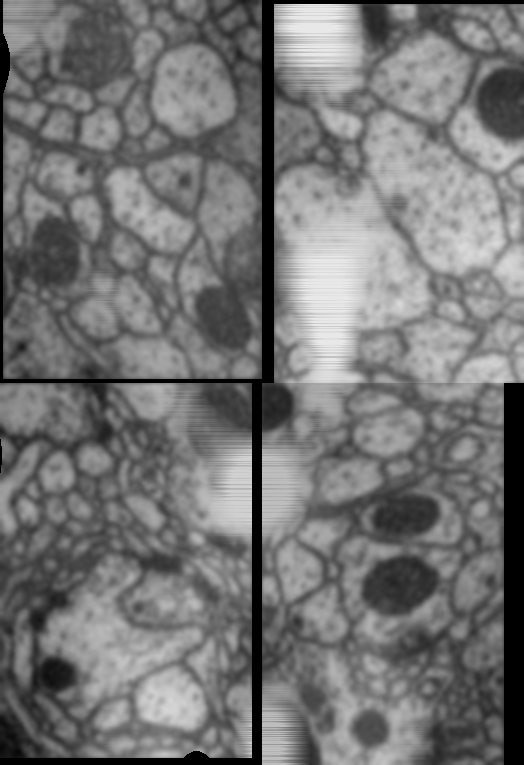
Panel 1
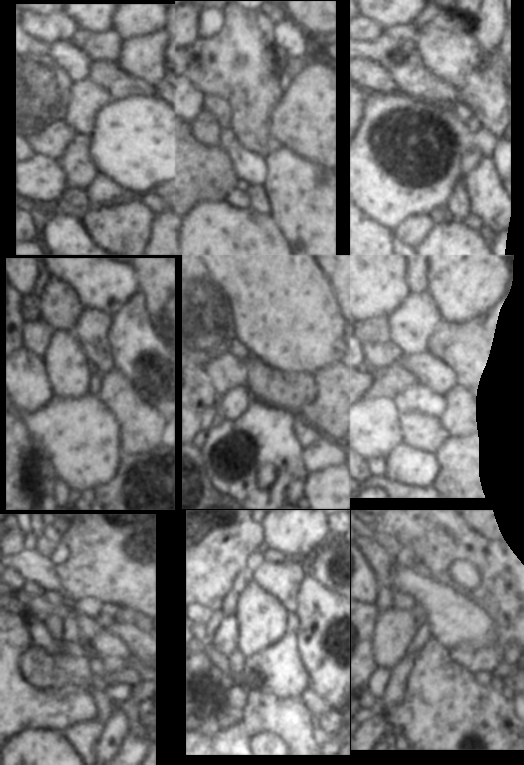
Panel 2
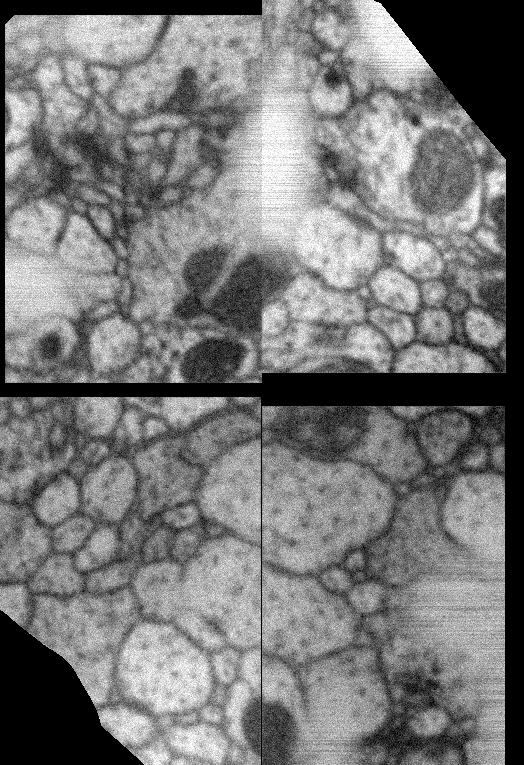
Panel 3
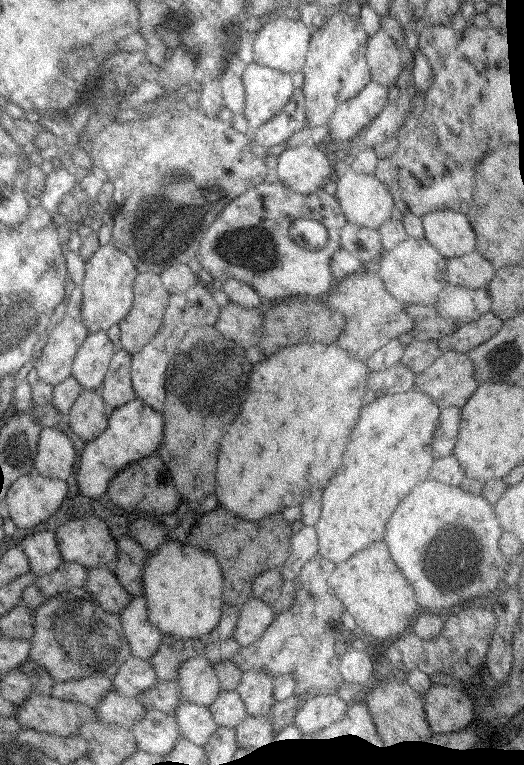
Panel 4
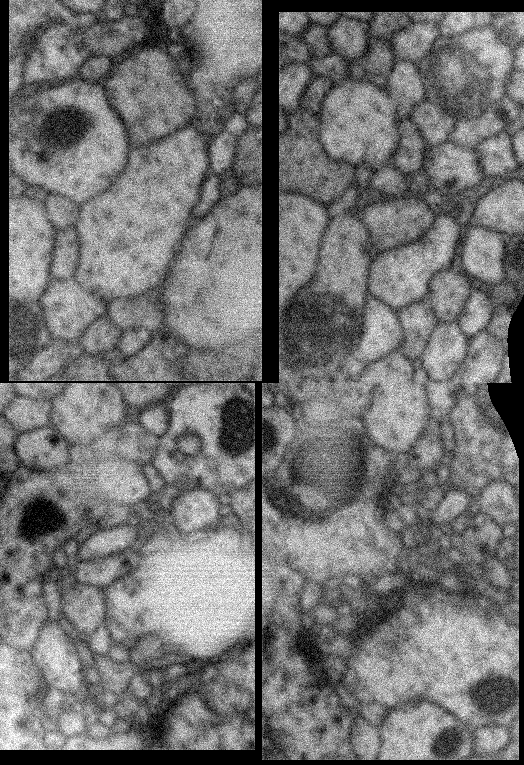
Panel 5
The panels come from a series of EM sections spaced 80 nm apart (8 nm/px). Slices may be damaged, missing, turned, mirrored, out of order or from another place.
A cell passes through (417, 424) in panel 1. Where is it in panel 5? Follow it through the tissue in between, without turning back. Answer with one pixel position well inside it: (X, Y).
(122, 482)

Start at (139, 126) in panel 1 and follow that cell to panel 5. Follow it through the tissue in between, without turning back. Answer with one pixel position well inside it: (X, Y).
(408, 158)

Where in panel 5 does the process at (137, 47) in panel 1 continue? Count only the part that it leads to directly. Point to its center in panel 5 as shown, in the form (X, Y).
(404, 87)

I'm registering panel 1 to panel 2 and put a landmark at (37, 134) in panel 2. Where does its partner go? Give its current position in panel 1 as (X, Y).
(106, 83)

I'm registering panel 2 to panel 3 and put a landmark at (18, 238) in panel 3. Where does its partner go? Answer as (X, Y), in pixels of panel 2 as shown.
(305, 670)

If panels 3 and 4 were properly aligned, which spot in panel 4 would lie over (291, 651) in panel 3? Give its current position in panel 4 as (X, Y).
(375, 523)

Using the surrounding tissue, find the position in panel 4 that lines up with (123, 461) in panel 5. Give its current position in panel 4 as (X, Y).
(373, 216)

